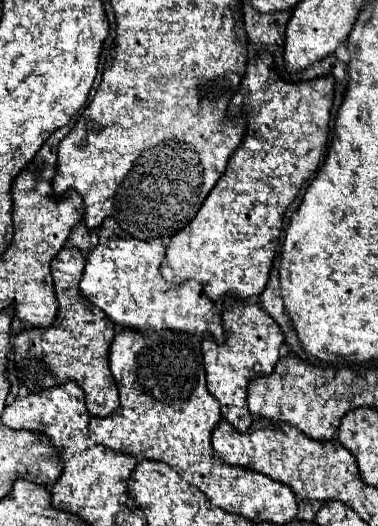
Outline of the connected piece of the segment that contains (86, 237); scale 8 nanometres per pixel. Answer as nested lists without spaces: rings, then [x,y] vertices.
[[[79,223],[71,231],[71,245],[75,249],[79,249],[81,253],[89,253],[97,245],[97,233],[95,231],[89,231],[83,223]]]

